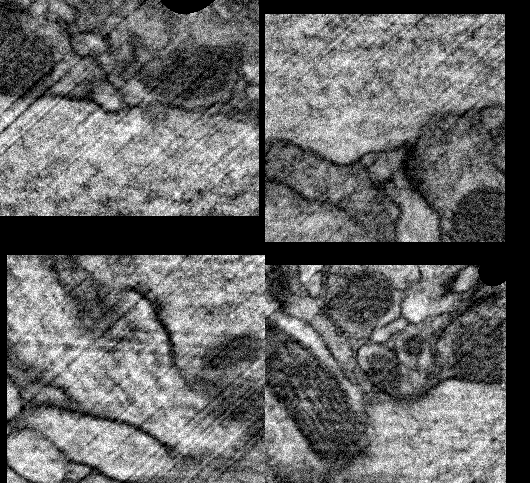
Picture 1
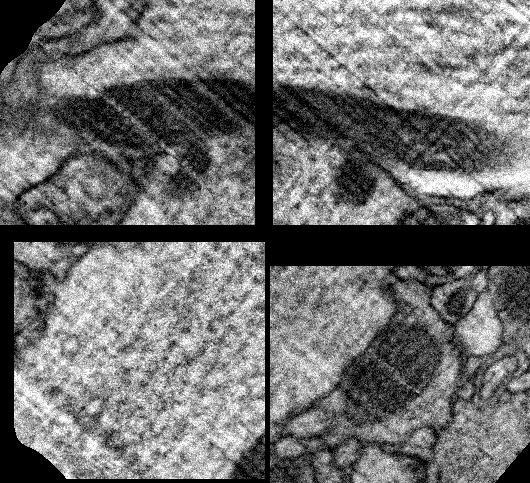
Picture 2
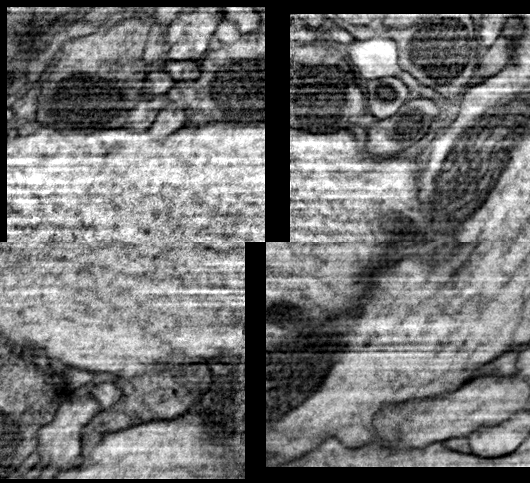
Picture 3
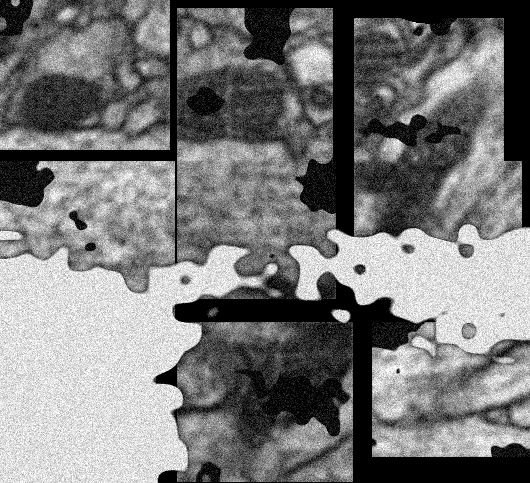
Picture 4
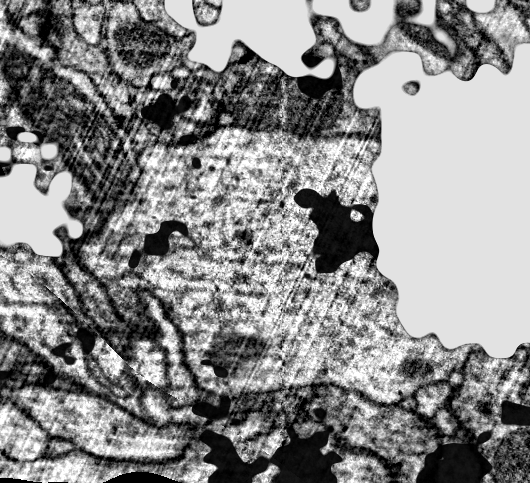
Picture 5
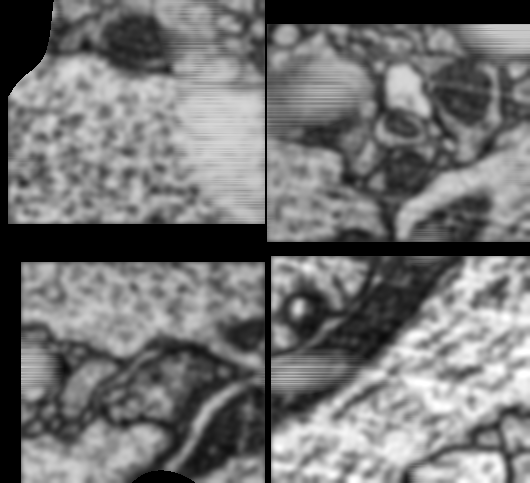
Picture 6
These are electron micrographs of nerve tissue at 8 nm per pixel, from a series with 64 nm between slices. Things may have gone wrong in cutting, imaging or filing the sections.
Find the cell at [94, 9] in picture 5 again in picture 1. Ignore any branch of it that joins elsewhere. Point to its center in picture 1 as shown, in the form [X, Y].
[310, 270]

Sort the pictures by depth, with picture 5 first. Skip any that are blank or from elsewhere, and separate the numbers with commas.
5, 1, 3, 4, 2, 6

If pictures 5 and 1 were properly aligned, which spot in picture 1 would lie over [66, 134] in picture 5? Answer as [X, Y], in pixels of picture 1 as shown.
[289, 386]

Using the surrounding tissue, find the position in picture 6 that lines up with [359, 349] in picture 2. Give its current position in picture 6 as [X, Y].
[292, 145]

